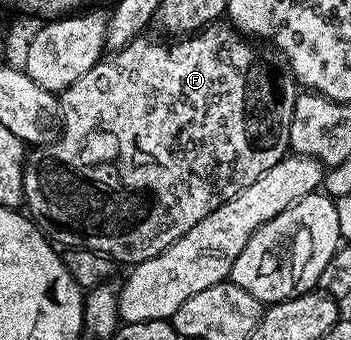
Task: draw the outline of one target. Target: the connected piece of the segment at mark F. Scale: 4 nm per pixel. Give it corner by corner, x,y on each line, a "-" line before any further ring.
229,22
209,23
189,37
166,41
170,43
157,43
154,39
146,38
133,39
128,45
124,45
124,49
100,58
96,66
84,73
84,77
80,77
71,87
61,92
60,130
54,142
47,143
44,147
33,148
22,165
22,197
29,218
33,219
47,236
52,237
55,244
63,243
63,248
66,249
92,249
113,259
118,265
143,263
156,257
159,251
168,249
168,245
184,237
184,233
192,229
193,225
208,217
212,209
220,209
224,201
232,201
236,193
248,189
252,181
260,181
260,177
264,177
264,173
268,173
272,165
286,158
290,146
288,125
292,125
294,99
300,94
300,88
294,82
294,75
290,71
290,63
286,56
270,45
253,47
250,44
253,42
235,31

